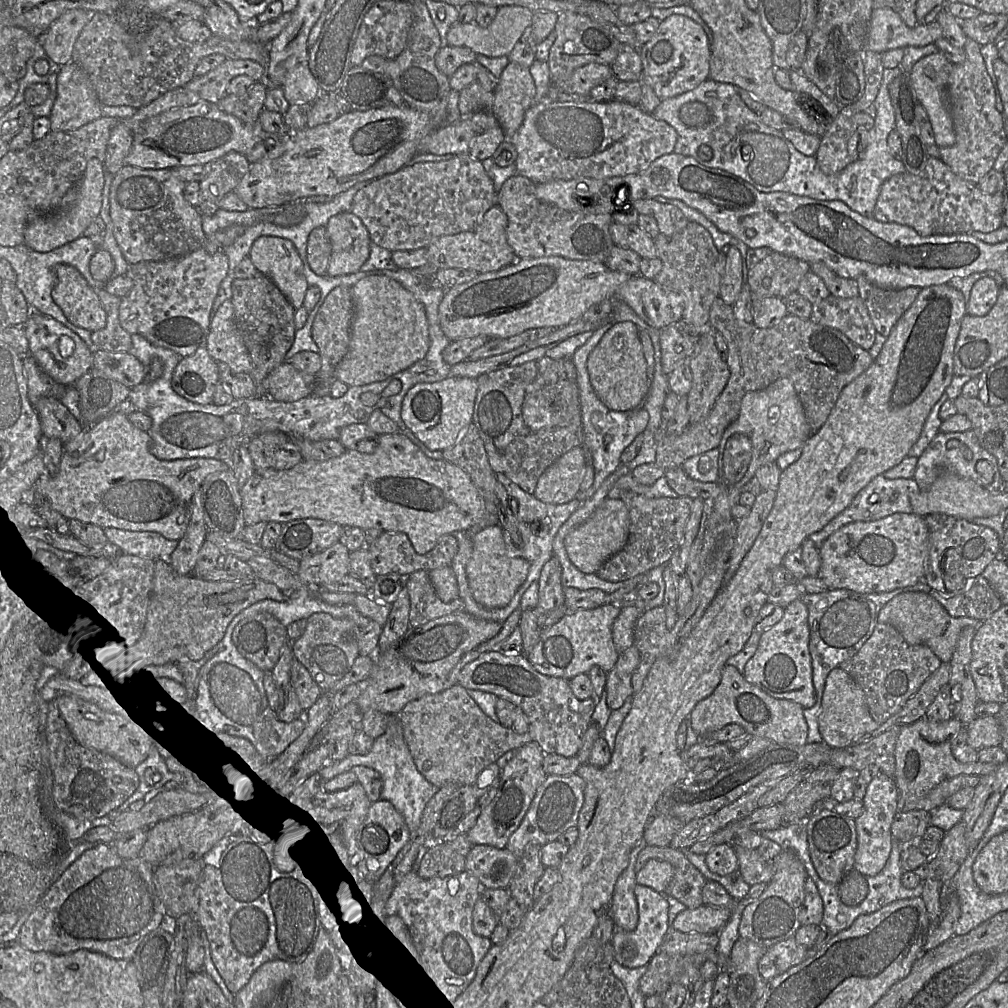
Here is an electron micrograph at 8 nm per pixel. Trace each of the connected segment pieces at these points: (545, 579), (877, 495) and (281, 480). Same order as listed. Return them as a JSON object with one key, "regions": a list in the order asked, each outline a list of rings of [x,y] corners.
{"regions":[[[[553,555],[543,566],[538,580],[537,606],[544,610],[554,610],[564,605],[561,584],[561,566]]],[[[883,474],[878,475],[856,495],[852,503],[846,509],[828,522],[821,530],[813,533],[808,538],[811,538],[820,549],[822,543],[830,535],[847,524],[858,521],[875,521],[894,513],[910,514],[913,512],[910,503],[910,495],[912,493],[918,493],[920,490],[914,478],[887,479]]],[[[401,432],[378,435],[374,440],[377,447],[372,454],[360,453],[358,449],[346,450],[341,456],[326,461],[302,460],[288,470],[255,470],[239,489],[245,525],[259,522],[285,524],[293,520],[315,518],[341,527],[403,532],[415,552],[420,555],[430,551],[445,534],[467,532],[470,528],[477,527],[485,511],[485,504],[462,468],[444,459],[429,458]]]]}

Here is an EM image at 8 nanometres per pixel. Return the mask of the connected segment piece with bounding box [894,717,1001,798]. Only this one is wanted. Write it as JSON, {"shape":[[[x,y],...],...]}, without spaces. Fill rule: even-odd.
{"shape":[[[953,717],[946,721],[931,721],[921,718],[911,724],[904,725],[898,736],[895,747],[896,770],[894,781],[901,798],[918,798],[944,781],[959,775],[984,776],[995,772],[999,765],[983,763],[961,763],[953,755],[951,744],[955,736],[966,728],[963,723]]]}

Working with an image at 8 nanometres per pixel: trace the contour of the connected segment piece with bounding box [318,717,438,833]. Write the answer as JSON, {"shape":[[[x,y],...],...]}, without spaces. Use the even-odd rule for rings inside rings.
{"shape":[[[397,720],[389,723],[384,734],[374,739],[371,750],[365,755],[348,755],[334,763],[326,763],[319,770],[322,781],[351,771],[353,767],[364,766],[377,771],[383,781],[380,799],[387,800],[403,816],[404,821],[412,833],[420,825],[426,804],[434,796],[437,789],[429,783],[417,770],[409,749],[404,741],[401,722]]]}

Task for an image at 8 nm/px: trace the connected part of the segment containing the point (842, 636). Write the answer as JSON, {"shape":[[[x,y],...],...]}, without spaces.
{"shape":[[[925,580],[915,585],[896,588],[890,592],[859,593],[850,589],[828,589],[820,593],[804,593],[801,600],[808,608],[810,630],[809,651],[812,662],[812,679],[816,691],[816,702],[810,708],[804,708],[803,714],[808,724],[808,743],[823,741],[820,733],[818,715],[822,705],[822,696],[829,672],[840,663],[855,655],[873,633],[881,608],[895,596],[905,592],[935,591]]]}

